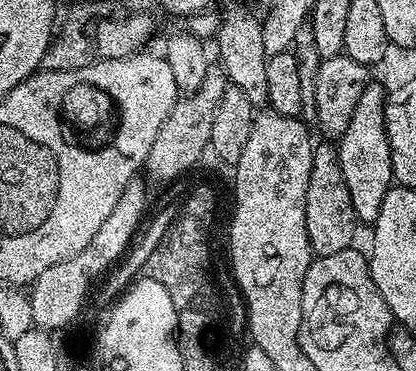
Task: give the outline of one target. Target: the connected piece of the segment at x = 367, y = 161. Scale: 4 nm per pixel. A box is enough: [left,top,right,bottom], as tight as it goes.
[338,83,393,226]

